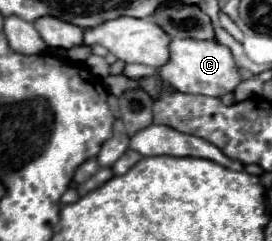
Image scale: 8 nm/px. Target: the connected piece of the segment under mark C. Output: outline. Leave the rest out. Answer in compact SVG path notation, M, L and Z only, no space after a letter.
M173 38L169 44L169 60L161 68L157 68L157 72L163 82L171 84L179 92L215 98L233 92L241 82L241 72L227 46L219 42L199 42L193 38Z

